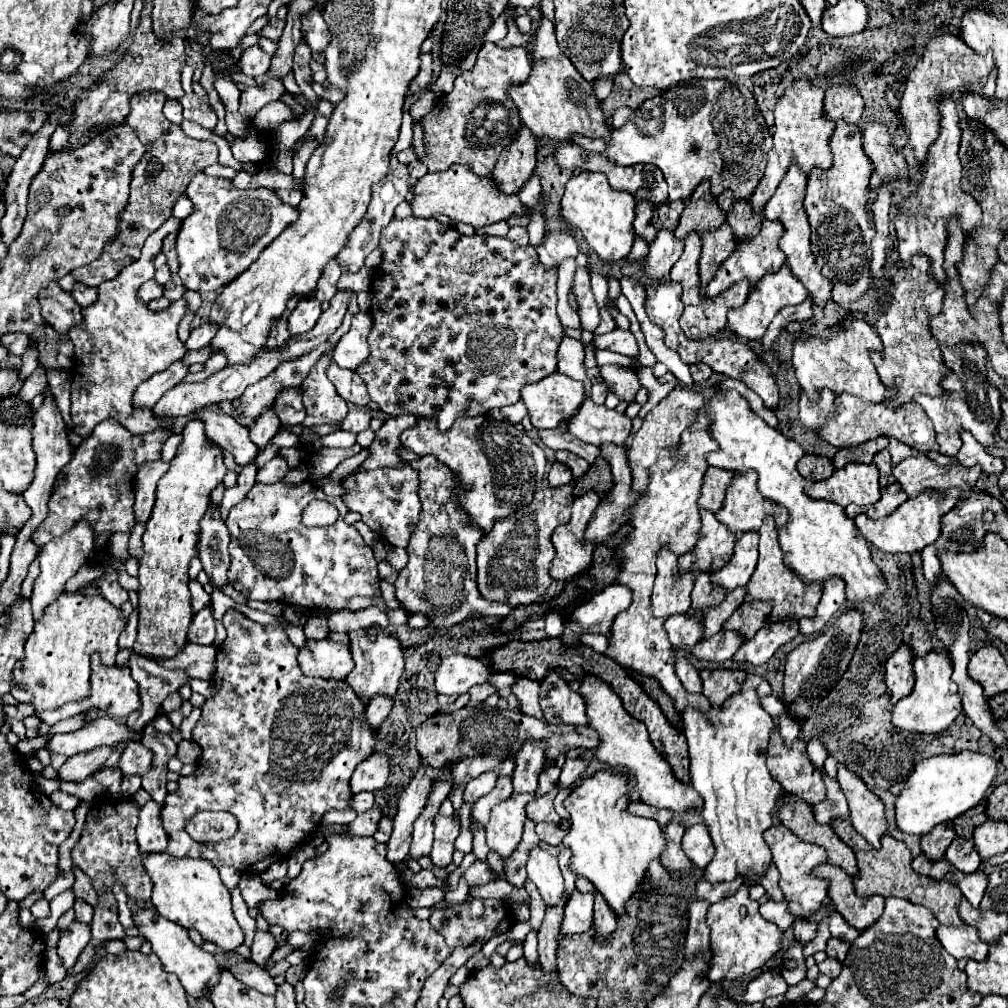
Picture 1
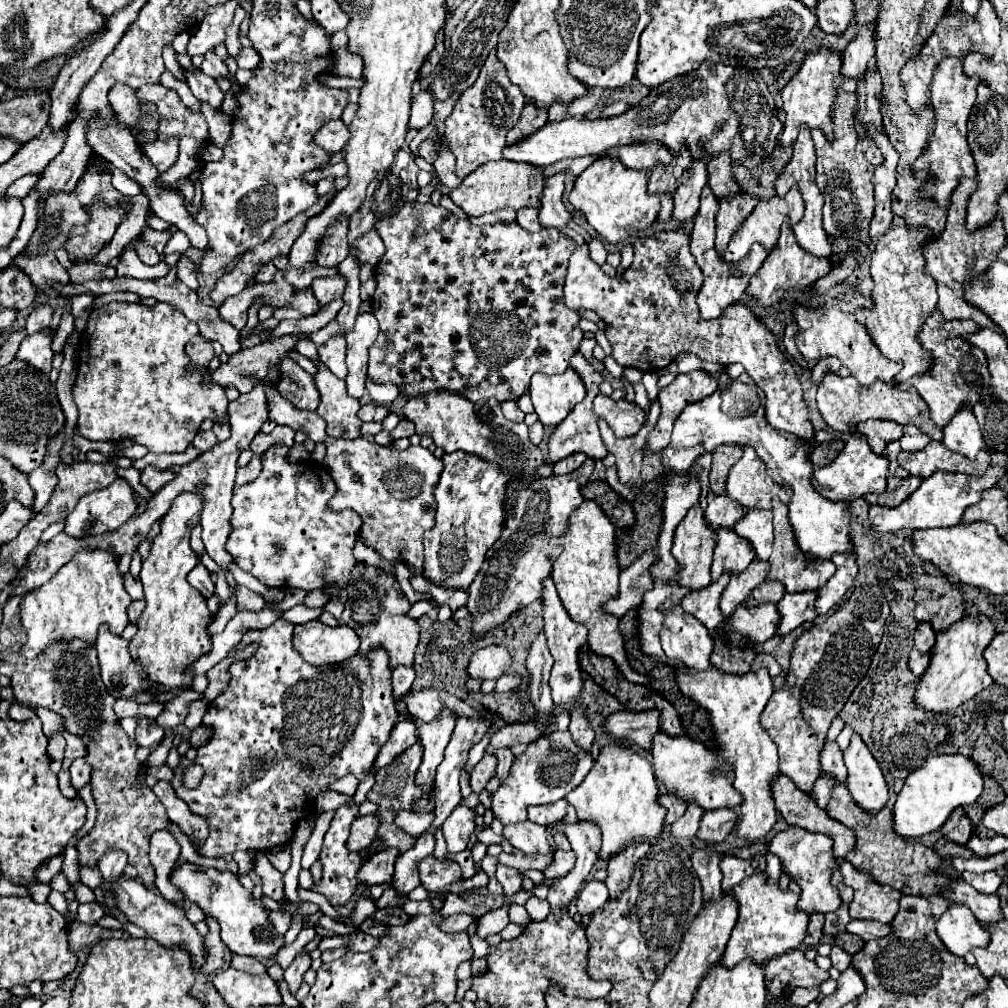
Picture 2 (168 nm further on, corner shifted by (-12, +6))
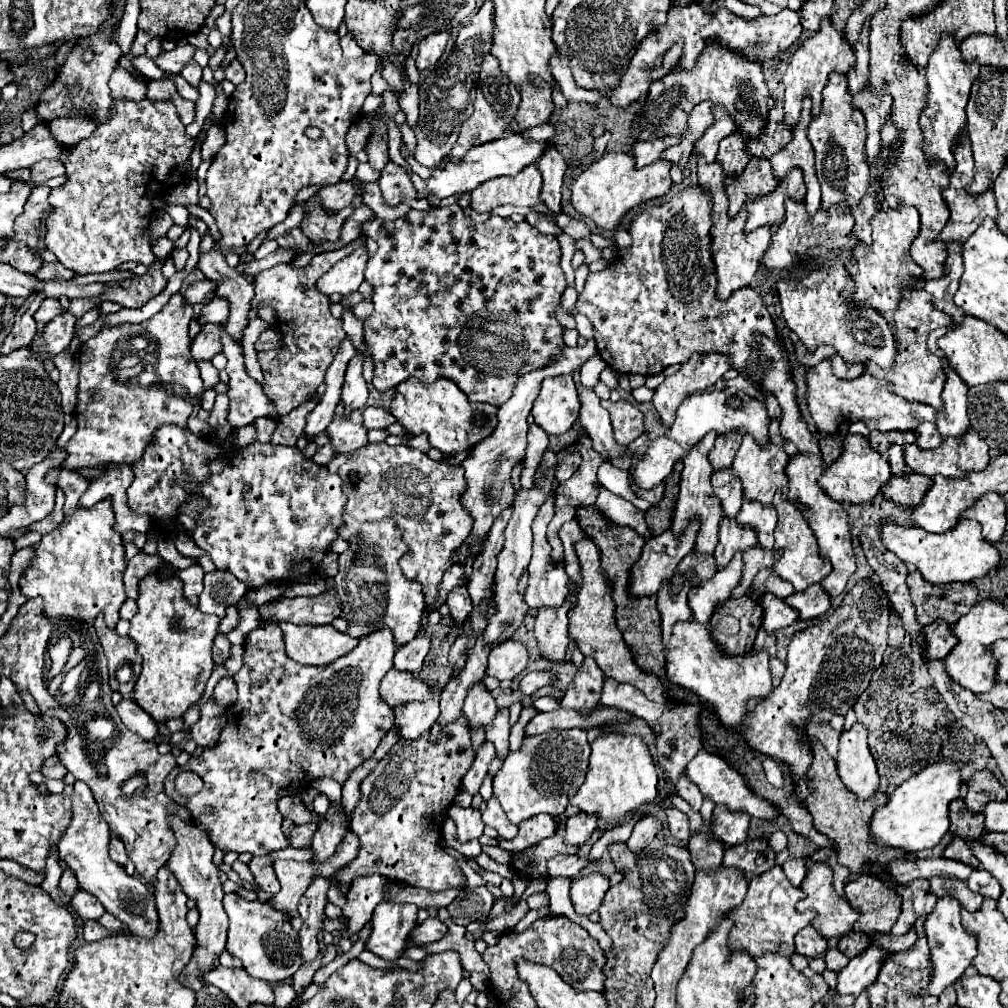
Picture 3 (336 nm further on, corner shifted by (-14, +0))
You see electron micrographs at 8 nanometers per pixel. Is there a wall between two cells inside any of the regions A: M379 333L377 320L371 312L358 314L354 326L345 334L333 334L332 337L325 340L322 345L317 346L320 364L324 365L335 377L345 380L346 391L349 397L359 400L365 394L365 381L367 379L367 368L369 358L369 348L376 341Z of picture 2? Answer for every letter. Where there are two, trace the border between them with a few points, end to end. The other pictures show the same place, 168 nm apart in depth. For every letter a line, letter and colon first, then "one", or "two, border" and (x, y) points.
A: two, border (345, 334), (345, 357), (345, 379)

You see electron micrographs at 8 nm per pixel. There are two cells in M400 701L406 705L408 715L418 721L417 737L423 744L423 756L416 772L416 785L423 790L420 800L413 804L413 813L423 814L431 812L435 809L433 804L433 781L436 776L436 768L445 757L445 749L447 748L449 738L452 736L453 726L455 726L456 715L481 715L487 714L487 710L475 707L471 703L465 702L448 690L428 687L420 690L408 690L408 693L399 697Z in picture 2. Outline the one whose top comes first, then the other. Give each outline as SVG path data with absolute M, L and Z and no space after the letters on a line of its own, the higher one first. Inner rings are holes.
M428 687L420 690L408 690L408 693L399 697L400 701L406 705L408 715L415 718L418 723L430 722L441 709L453 709L456 715L481 715L487 714L487 710L475 707L471 703L465 702L448 690Z
M441 709L430 722L421 722L417 728L417 737L423 744L423 756L416 772L416 785L423 790L420 800L413 804L413 813L423 814L435 809L433 804L433 781L436 768L445 757L449 738L455 726L455 712L453 709Z

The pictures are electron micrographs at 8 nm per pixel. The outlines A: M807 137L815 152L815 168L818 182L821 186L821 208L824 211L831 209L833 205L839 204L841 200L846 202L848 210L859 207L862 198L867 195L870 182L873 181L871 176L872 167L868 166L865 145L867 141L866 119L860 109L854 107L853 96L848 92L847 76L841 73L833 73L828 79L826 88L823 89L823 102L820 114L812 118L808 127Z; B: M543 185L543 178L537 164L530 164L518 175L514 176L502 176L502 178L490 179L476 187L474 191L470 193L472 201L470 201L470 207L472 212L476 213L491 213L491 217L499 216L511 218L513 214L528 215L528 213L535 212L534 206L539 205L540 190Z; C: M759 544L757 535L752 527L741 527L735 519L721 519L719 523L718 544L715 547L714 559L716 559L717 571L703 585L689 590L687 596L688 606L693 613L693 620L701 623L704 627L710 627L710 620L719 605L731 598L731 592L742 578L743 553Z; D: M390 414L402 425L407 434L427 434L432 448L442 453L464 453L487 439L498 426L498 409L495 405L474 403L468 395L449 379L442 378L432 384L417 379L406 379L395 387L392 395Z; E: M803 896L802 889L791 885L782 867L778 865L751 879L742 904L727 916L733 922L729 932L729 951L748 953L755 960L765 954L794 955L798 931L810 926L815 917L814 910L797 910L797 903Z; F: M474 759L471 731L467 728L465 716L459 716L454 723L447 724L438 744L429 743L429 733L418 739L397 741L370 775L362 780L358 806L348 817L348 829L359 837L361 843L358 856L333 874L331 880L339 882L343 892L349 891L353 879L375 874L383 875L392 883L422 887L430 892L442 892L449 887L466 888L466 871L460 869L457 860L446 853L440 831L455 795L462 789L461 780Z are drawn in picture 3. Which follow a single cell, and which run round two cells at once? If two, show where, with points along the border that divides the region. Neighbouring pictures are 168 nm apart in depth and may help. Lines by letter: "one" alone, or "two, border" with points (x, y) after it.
A: one
B: two, border (532, 207), (519, 204), (499, 204), (491, 212)
C: two, border (742, 554), (737, 553), (724, 567), (717, 570)
D: one
E: one
F: one

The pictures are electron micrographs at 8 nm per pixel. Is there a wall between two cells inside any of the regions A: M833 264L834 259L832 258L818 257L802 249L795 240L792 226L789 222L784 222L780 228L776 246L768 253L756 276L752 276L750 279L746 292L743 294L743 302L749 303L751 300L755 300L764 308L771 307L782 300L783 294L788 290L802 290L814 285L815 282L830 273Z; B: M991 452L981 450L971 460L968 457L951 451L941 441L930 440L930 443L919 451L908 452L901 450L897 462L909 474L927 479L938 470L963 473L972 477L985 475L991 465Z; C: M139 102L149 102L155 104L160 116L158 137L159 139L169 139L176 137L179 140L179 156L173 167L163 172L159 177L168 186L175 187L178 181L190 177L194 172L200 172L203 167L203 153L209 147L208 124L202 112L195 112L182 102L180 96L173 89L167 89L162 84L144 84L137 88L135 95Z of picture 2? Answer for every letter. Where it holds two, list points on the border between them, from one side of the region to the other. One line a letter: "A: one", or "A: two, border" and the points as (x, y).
A: one
B: one
C: one

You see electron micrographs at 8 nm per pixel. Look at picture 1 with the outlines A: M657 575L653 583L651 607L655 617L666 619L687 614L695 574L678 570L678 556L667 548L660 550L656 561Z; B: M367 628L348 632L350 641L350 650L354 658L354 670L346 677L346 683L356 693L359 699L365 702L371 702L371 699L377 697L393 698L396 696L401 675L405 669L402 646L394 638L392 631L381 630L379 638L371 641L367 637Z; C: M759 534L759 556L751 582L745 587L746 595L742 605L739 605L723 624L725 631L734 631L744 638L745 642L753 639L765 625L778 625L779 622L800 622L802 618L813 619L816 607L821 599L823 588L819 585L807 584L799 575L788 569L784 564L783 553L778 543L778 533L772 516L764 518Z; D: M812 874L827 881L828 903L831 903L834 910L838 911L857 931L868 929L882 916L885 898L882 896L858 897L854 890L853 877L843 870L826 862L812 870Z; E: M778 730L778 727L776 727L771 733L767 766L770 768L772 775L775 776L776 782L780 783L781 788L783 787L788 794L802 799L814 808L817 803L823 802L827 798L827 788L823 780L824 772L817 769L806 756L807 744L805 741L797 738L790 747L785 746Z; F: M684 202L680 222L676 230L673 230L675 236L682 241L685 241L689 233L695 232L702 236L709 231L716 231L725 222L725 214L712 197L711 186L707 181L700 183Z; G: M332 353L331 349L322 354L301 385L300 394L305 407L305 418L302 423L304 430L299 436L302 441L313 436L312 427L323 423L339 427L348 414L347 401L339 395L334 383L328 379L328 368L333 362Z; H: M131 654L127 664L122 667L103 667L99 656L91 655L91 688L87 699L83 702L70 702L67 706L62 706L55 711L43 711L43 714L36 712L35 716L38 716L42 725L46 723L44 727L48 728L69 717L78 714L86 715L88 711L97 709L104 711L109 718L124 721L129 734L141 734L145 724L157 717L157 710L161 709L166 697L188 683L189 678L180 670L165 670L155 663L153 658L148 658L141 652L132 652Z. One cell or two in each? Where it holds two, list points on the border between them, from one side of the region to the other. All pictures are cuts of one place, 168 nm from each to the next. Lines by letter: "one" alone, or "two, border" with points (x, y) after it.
A: one
B: one
C: two, border (744, 602), (766, 601), (769, 604), (769, 611), (765, 616), (766, 624)
D: one
E: one
F: one
G: one
H: two, border (128, 664), (131, 677), (138, 687), (142, 705), (123, 720)

